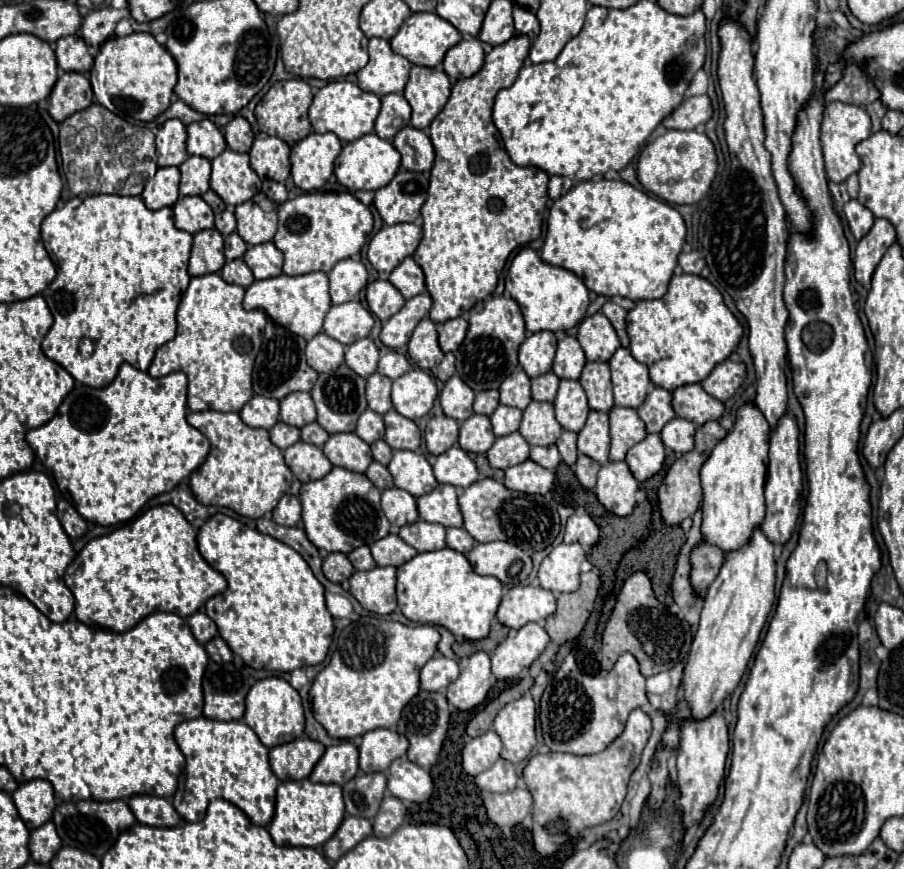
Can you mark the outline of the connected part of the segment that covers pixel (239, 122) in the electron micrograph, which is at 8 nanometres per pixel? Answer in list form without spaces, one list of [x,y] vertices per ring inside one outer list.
[[[236,115],[224,127],[224,137],[226,137],[228,147],[232,151],[238,151],[238,153],[248,153],[250,147],[252,147],[252,141],[254,141],[252,127],[250,127],[250,123],[242,115]]]

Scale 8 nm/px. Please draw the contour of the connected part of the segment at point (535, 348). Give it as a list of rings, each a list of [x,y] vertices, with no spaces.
[[[538,331],[520,345],[520,365],[528,377],[544,375],[552,369],[556,353],[556,337],[552,331]]]

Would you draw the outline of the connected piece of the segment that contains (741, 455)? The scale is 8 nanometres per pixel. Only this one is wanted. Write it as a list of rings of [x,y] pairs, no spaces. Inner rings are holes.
[[[746,403],[738,409],[734,429],[714,447],[706,463],[702,465],[702,541],[718,547],[724,555],[744,547],[752,531],[760,527],[764,519],[764,481],[768,463],[768,439],[770,427],[764,415]]]

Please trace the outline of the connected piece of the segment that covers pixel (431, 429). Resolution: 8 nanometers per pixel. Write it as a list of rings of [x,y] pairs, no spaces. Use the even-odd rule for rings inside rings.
[[[432,417],[424,431],[426,447],[432,455],[448,451],[458,441],[458,421],[452,417]]]

